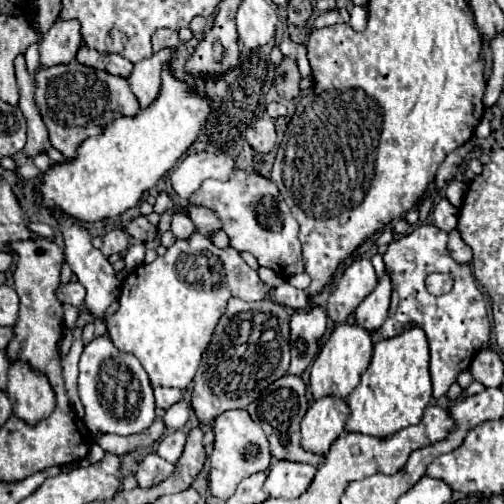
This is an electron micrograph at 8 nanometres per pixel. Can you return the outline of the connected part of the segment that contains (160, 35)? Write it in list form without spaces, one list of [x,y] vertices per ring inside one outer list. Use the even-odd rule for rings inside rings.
[[[156,30],[154,36],[152,36],[152,50],[154,52],[160,52],[164,48],[178,48],[180,40],[178,40],[178,34],[176,32],[170,32],[170,30]]]

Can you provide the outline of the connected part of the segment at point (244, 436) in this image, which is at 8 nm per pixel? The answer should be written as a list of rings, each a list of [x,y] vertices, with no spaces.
[[[228,410],[220,414],[216,418],[214,436],[216,440],[214,440],[214,452],[210,456],[210,472],[208,472],[210,492],[220,500],[228,500],[246,476],[266,470],[270,466],[272,456],[262,428],[258,428],[258,424],[254,424],[250,416],[246,416],[246,410]]]

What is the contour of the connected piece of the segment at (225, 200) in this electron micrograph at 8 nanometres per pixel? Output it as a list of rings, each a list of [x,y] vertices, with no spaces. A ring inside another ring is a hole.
[[[238,170],[234,172],[234,180],[206,180],[190,204],[204,204],[218,212],[224,232],[230,238],[230,246],[252,254],[260,266],[272,268],[280,278],[286,280],[304,272],[298,222],[294,220],[288,204],[272,180],[260,174]]]

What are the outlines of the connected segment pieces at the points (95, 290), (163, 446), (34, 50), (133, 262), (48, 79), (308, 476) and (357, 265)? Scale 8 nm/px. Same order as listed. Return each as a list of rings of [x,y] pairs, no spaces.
[[[52,212],[54,218],[60,224],[62,236],[64,236],[64,244],[66,244],[66,262],[70,264],[72,272],[78,276],[78,282],[86,288],[86,298],[84,298],[84,306],[86,310],[94,316],[94,320],[104,320],[106,318],[106,310],[108,306],[118,300],[118,292],[120,292],[120,282],[116,278],[116,272],[112,268],[112,264],[102,256],[102,252],[98,248],[92,246],[90,242],[90,234],[74,220],[74,218],[66,218],[60,216],[58,212]]]
[[[184,430],[170,432],[170,434],[166,434],[166,436],[162,438],[162,442],[160,442],[160,446],[158,446],[158,454],[160,454],[164,460],[176,464],[178,458],[182,456],[184,444],[186,444],[186,432],[184,432]]]
[[[32,44],[32,46],[26,50],[24,58],[26,58],[26,70],[28,70],[28,74],[34,74],[34,72],[40,68],[40,64],[38,64],[38,44],[36,44],[36,46]]]
[[[134,242],[128,248],[128,252],[124,256],[124,262],[126,262],[126,270],[128,272],[132,272],[134,268],[138,268],[144,262],[144,244],[142,242]]]
[[[76,60],[52,68],[40,68],[34,80],[34,102],[48,128],[50,144],[66,158],[74,158],[76,146],[84,138],[102,132],[110,120],[118,116],[134,116],[140,112],[138,100],[134,100],[126,78],[94,70]]]
[[[274,462],[266,476],[264,492],[272,498],[298,498],[312,484],[314,476],[316,476],[314,466],[294,462]]]
[[[368,258],[354,260],[340,276],[336,290],[328,298],[328,316],[334,322],[344,322],[356,306],[374,290],[376,272]]]

